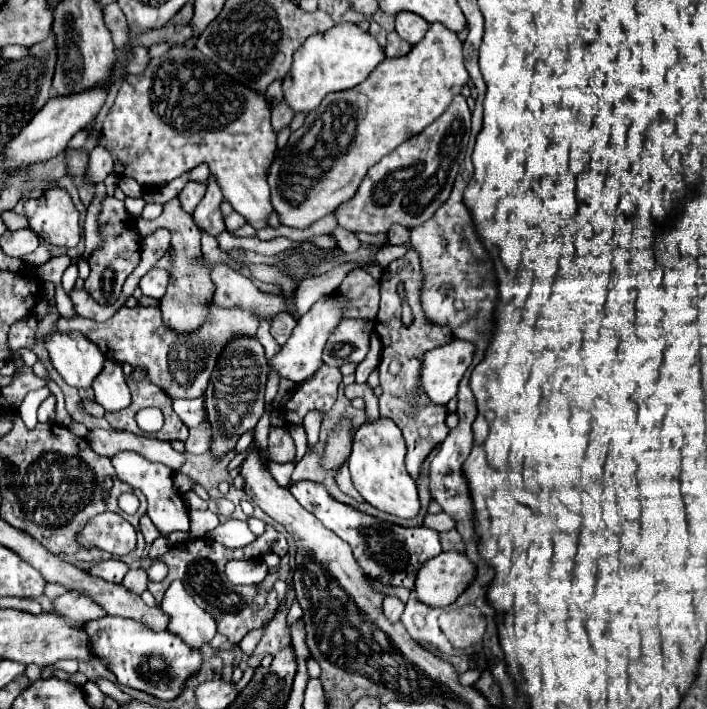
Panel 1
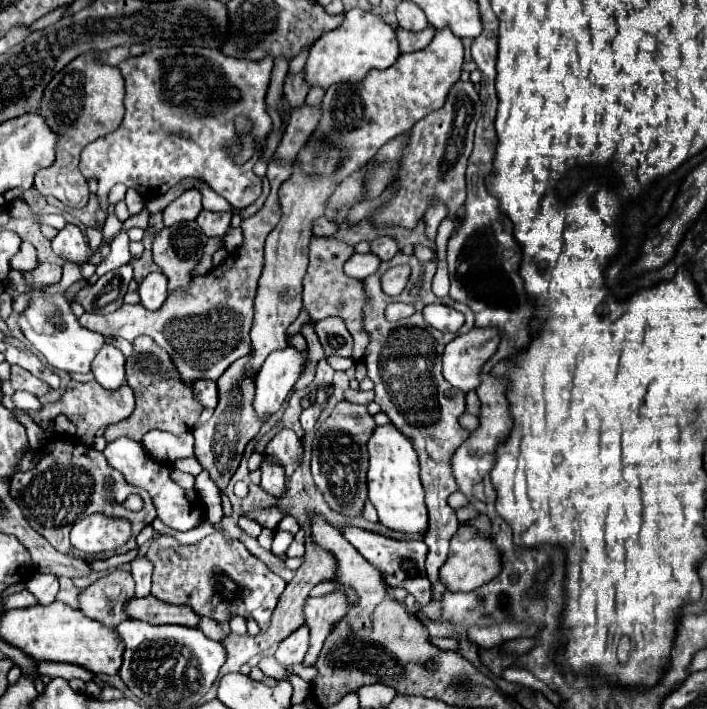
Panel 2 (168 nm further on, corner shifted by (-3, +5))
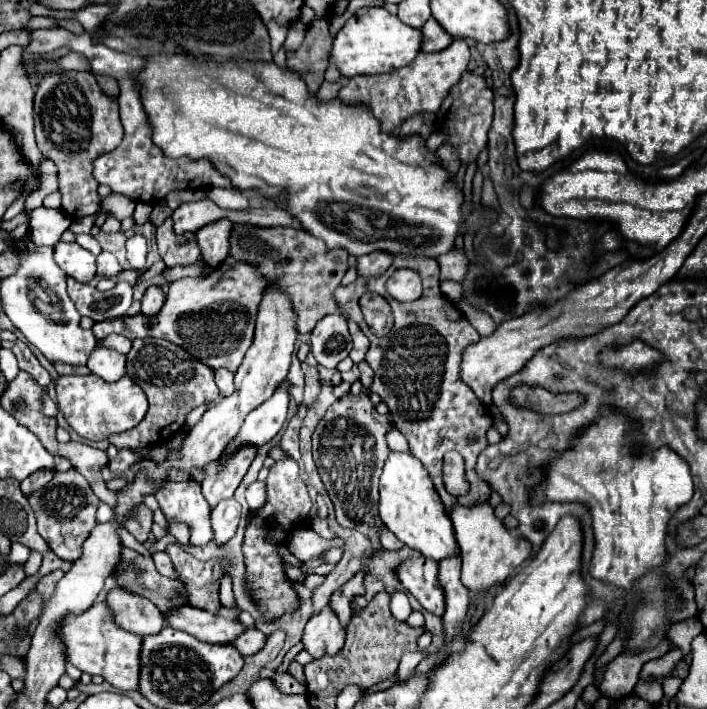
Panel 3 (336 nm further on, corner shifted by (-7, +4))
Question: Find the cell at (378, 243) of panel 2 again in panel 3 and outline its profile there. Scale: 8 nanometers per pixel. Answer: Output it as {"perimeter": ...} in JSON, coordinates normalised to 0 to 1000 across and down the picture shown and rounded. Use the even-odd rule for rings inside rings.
{"perimeter":[[[532,354],[532,357],[521,357],[515,362],[506,365],[506,385],[509,388],[521,388],[521,391],[532,391],[540,388],[552,374],[554,374],[557,362],[554,357],[543,357],[543,354]]]}

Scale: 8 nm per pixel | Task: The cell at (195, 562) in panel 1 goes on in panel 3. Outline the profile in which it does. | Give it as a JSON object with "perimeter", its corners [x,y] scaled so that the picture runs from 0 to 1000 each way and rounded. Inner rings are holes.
{"perimeter":[[[252,766],[238,769],[235,780],[240,783],[240,788],[246,794],[252,817],[260,822],[266,850],[272,856],[291,859],[297,865],[308,865],[311,817],[328,805],[328,797],[314,788],[280,791],[266,777],[260,777]]]}

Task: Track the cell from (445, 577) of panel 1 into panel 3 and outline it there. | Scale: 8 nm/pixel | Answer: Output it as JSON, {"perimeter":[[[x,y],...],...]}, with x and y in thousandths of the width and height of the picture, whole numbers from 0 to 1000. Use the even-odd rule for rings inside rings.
{"perimeter":[[[690,709],[673,712],[668,718],[645,712],[639,718],[639,740],[645,752],[645,763],[653,783],[653,822],[668,836],[687,834],[702,822],[713,822],[719,814],[730,808],[730,803],[750,786],[750,766],[738,757],[721,755],[710,735],[699,729],[699,721]]]}

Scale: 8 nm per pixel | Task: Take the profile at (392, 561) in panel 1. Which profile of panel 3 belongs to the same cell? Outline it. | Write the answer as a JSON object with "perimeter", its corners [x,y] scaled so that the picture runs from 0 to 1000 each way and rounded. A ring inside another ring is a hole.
{"perimeter":[[[600,783],[571,788],[557,803],[557,811],[569,822],[569,828],[580,834],[603,862],[622,870],[628,865],[628,834],[620,825],[617,808],[620,797]]]}

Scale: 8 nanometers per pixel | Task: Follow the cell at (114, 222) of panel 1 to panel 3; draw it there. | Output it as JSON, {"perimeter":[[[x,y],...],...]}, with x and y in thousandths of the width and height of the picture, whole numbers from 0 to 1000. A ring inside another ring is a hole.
{"perimeter":[[[96,391],[93,399],[96,399],[96,416],[105,425],[110,441],[133,453],[173,447],[187,427],[187,405],[181,396],[167,396],[164,405],[150,413],[139,410],[130,402],[102,396],[102,391]]]}

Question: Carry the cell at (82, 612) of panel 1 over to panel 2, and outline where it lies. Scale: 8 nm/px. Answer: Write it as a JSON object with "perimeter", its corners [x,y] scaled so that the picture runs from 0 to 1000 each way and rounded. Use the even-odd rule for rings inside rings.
{"perimeter":[[[161,804],[158,810],[141,815],[113,838],[113,860],[150,883],[167,883],[181,874],[178,852],[190,838],[190,815],[184,807]]]}

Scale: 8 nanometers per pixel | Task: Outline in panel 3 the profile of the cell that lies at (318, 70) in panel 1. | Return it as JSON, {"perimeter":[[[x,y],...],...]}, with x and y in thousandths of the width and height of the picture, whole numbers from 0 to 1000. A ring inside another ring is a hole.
{"perimeter":[[[512,10],[478,44],[467,69],[467,89],[478,94],[484,109],[535,106],[577,92],[594,72],[594,41],[571,35],[543,10]]]}

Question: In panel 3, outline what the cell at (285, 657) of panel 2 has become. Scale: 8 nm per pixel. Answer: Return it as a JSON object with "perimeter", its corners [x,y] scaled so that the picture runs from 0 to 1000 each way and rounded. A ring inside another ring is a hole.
{"perimeter":[[[458,856],[450,867],[441,867],[430,884],[427,910],[444,927],[453,929],[458,924],[472,924],[487,910],[487,884],[467,856]]]}

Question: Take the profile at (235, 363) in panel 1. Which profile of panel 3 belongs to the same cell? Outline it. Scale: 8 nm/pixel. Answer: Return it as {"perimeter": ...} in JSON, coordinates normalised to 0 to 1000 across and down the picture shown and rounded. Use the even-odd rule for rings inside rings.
{"perimeter":[[[339,633],[339,639],[334,639],[334,645],[322,650],[322,656],[317,656],[317,661],[300,661],[306,650],[297,650],[294,656],[289,656],[291,676],[286,681],[286,695],[297,707],[297,715],[331,698],[334,687],[339,684],[359,645],[362,645],[362,633]]]}

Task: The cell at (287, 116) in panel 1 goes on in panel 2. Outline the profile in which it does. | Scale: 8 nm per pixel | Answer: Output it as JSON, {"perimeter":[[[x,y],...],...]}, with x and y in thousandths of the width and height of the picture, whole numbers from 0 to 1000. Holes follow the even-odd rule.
{"perimeter":[[[430,102],[407,104],[405,107],[405,113],[402,113],[402,133],[405,133],[405,138],[407,138],[407,144],[410,144],[413,152],[430,147],[436,127],[438,127],[438,118],[433,116]]]}

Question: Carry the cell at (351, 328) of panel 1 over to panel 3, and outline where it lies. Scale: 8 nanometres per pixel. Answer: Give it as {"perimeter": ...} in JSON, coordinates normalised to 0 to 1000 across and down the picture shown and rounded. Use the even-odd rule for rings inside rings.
{"perimeter":[[[464,444],[450,453],[441,467],[438,492],[453,515],[467,520],[475,518],[498,495],[498,478],[489,453],[478,444]]]}

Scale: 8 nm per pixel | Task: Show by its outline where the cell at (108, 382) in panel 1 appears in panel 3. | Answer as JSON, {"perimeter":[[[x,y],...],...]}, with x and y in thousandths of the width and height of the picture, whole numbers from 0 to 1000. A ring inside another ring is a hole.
{"perimeter":[[[139,487],[139,492],[133,492],[127,506],[124,506],[124,520],[133,529],[153,537],[153,540],[167,537],[170,532],[175,532],[178,501],[161,495],[161,492],[150,492],[150,489]]]}

